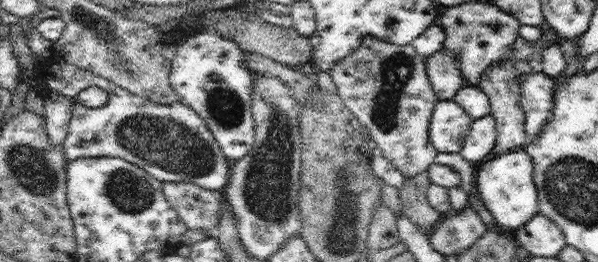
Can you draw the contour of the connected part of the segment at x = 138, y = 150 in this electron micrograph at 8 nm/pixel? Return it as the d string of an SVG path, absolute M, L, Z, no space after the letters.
M60 59L60 83L62 83L60 95L68 97L70 101L74 101L74 97L78 95L79 91L87 87L98 86L108 93L107 102L102 107L96 107L96 109L72 102L71 121L69 122L68 133L63 141L64 155L66 155L68 162L83 157L119 157L140 166L161 182L194 183L204 187L204 189L221 191L228 183L231 169L228 167L228 160L222 153L218 142L214 139L205 121L182 101L172 103L172 105L162 105L150 101L142 96L131 94L127 89L112 83L100 74L94 74L80 66L62 61L62 59Z

